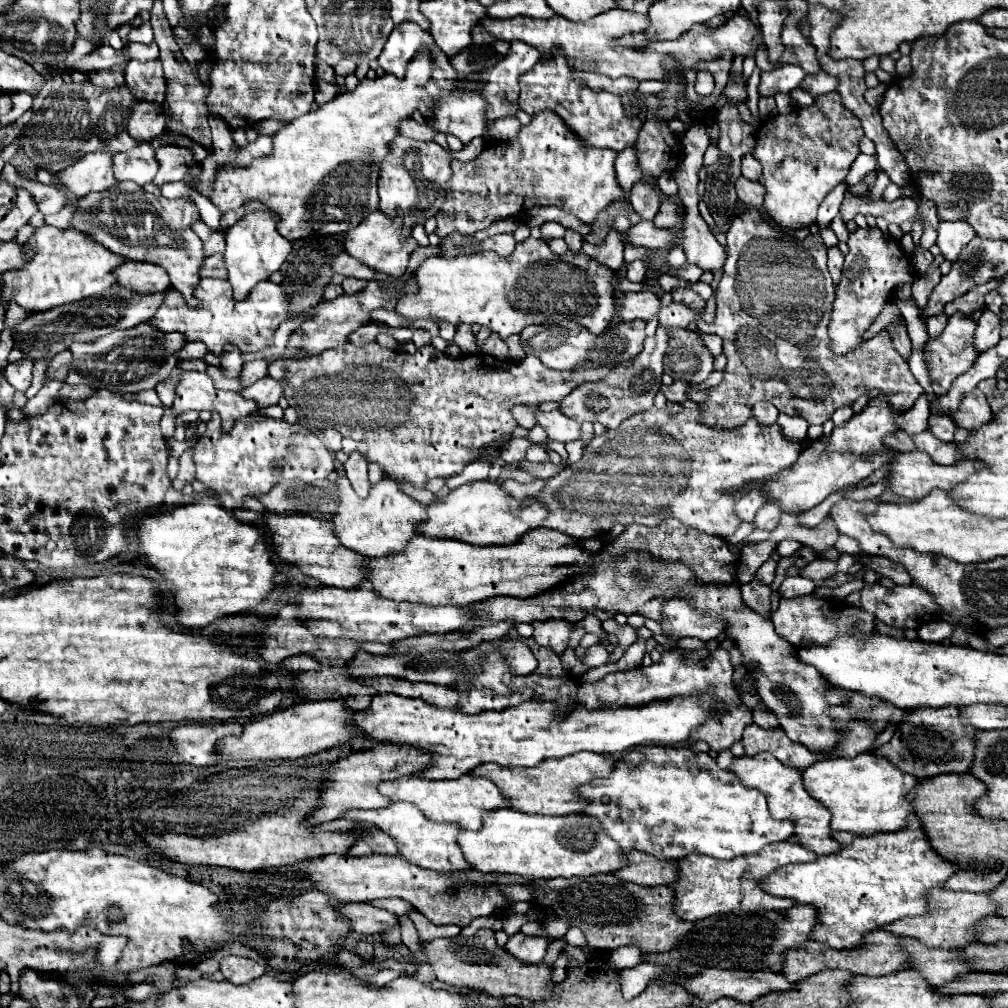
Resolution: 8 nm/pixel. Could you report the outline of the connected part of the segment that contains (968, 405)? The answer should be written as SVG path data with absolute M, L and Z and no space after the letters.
M968 392L964 396L964 400L960 402L958 410L952 414L952 418L956 420L958 426L968 428L968 430L976 430L992 420L990 402L980 392L978 392L978 396L976 396L976 392Z

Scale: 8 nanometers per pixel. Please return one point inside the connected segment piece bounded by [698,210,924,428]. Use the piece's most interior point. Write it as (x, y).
(768, 269)

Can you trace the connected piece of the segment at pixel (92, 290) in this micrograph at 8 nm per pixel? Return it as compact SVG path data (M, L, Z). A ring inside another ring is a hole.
M42 226L36 230L28 242L26 250L34 248L36 254L26 262L22 270L12 270L4 274L4 300L14 298L22 308L32 312L42 312L54 306L70 304L82 298L90 298L96 294L104 294L116 284L116 268L126 262L124 256L110 252L102 244L98 244L92 236L78 232L74 228L54 228Z

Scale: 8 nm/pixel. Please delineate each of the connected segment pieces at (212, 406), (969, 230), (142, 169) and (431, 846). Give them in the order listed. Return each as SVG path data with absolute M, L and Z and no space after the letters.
M182 372L182 380L176 386L174 408L178 414L188 410L216 410L222 418L222 428L228 430L236 420L256 412L258 404L242 398L238 392L214 388L214 382L206 372Z
M956 220L956 222L940 222L938 226L938 240L936 244L940 246L944 258L956 260L960 250L976 236L974 228L966 220Z
M142 142L128 152L120 152L114 156L114 176L116 180L132 180L136 184L152 182L158 172L156 152L150 142Z
M394 802L388 808L380 808L380 810L348 812L344 818L354 820L354 822L370 822L378 830L390 834L398 842L398 854L420 868L428 868L428 870L436 870L436 872L456 872L456 870L472 868L466 862L466 858L462 856L462 850L456 842L462 826L450 824L450 822L434 822L428 816L424 816L416 804Z

